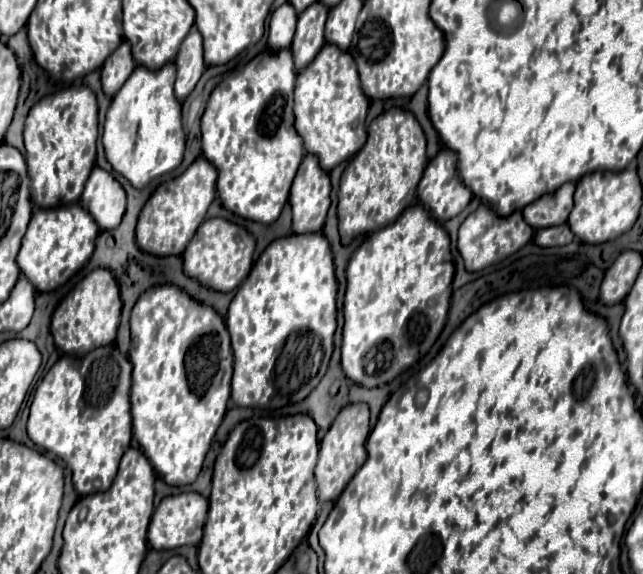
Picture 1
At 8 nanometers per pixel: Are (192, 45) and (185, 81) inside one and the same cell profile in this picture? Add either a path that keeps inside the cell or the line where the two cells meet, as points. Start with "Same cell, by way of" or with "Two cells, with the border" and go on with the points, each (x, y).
Same cell, by way of (192, 64)

